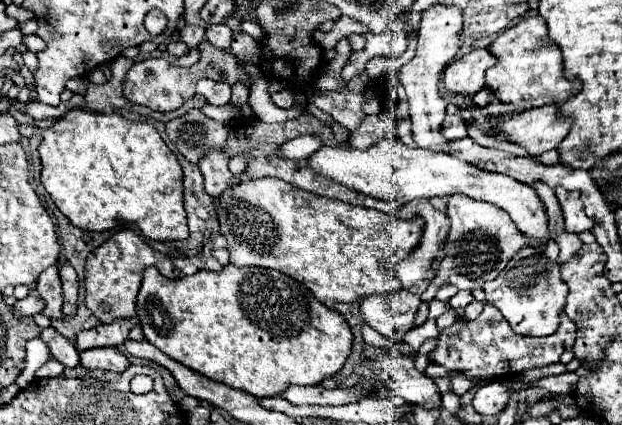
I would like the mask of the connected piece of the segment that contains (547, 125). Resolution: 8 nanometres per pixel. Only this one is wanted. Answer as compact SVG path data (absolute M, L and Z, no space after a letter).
M543 105L503 119L495 131L505 131L509 141L525 147L529 155L537 157L557 147L569 133L569 127L571 117L561 117L557 105Z

